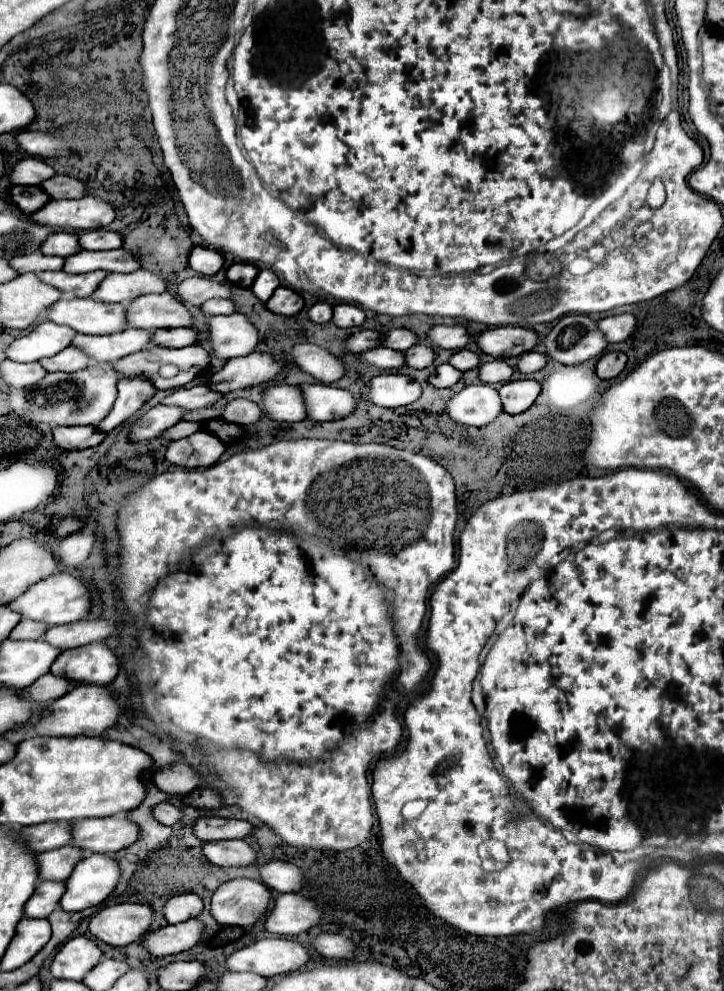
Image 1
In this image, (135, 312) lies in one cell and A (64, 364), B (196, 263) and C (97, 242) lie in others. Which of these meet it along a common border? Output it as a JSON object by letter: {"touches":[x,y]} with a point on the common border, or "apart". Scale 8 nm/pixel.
{"A":"apart","B":"apart","C":"apart"}

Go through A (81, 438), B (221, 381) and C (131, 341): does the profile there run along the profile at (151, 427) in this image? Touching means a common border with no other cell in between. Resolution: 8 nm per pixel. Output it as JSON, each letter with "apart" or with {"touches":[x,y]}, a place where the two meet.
{"A":"apart","B":"apart","C":"apart"}

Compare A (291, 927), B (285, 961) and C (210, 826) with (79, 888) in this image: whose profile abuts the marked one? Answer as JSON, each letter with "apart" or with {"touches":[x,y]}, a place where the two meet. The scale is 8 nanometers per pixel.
{"A":"apart","B":"apart","C":"apart"}

